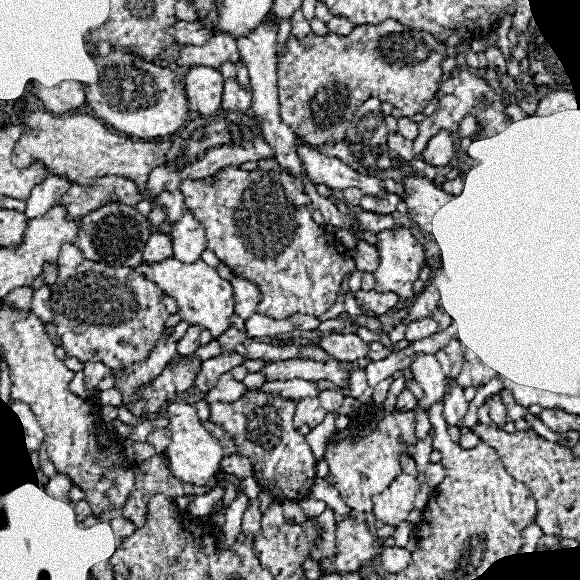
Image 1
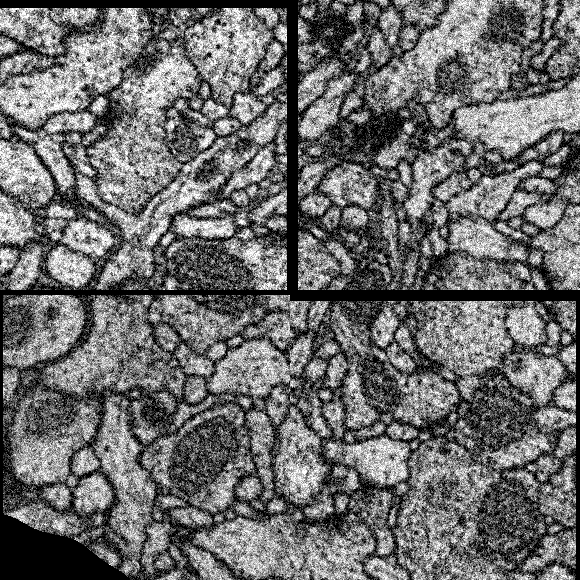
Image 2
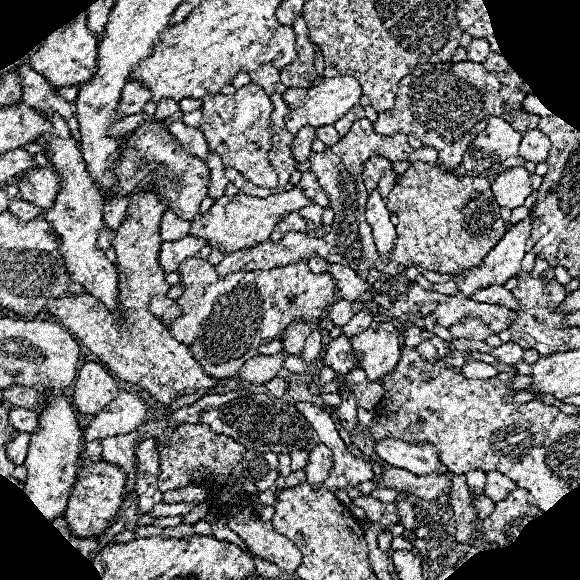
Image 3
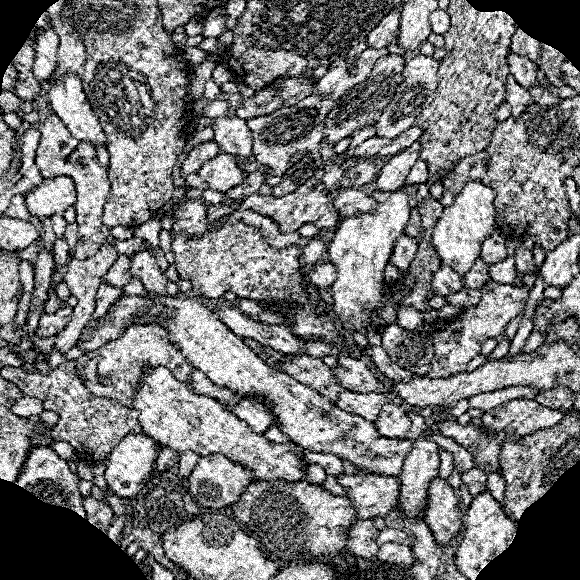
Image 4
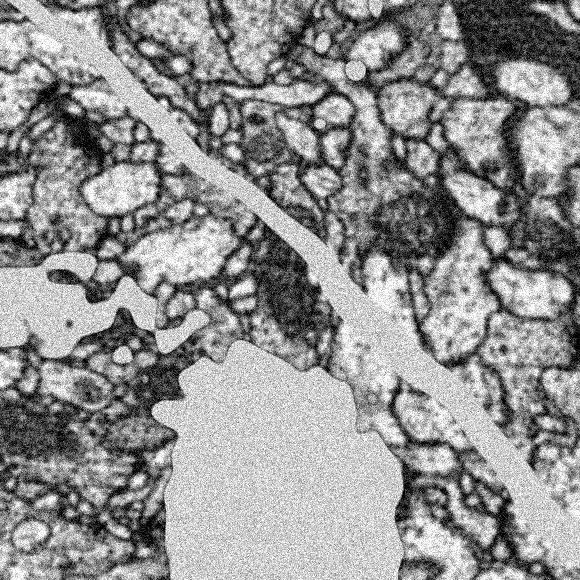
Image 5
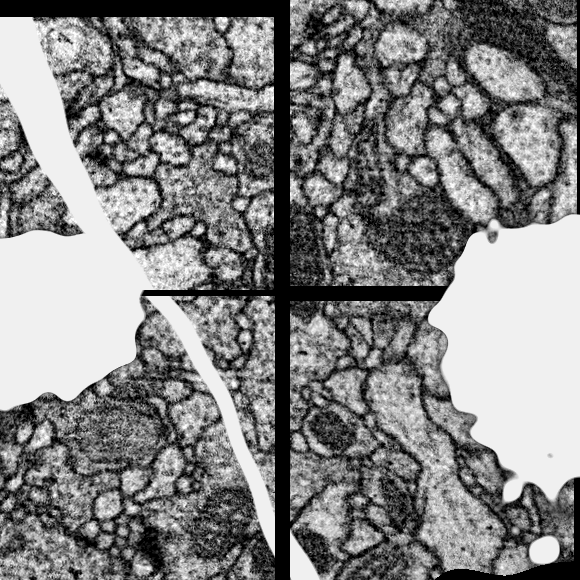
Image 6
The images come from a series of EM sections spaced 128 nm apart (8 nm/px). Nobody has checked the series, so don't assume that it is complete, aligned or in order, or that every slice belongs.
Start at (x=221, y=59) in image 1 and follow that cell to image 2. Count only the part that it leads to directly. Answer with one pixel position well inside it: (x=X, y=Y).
(x=24, y=273)

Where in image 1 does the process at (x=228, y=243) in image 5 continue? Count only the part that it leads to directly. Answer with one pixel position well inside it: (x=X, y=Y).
(x=202, y=297)

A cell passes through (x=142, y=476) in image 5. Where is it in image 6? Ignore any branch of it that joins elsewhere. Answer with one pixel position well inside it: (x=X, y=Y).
(x=109, y=505)

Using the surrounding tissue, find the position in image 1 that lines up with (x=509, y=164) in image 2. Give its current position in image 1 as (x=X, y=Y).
(x=510, y=399)

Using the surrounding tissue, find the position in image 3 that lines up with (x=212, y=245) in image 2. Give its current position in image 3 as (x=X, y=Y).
(x=236, y=363)

